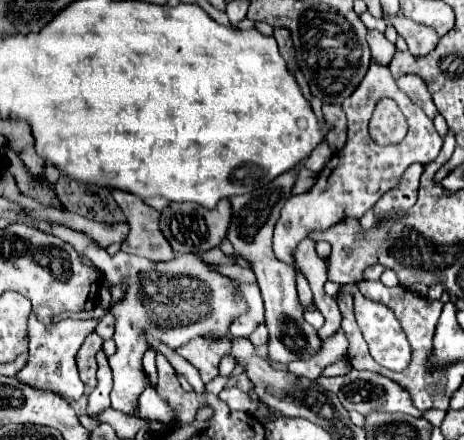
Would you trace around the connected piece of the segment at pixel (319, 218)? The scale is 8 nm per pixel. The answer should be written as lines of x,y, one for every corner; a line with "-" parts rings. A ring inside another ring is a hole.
371,61
371,67
365,75
365,79
359,83
359,87
343,101
343,111
347,115
349,131
347,131
347,143
345,147
331,157
327,167
317,175
315,185
301,195
293,195
283,211
281,219
275,225
272,245
276,257
287,264
294,264
293,251
303,241
309,237
313,231
325,231
337,221
345,217
357,217
361,219
381,195
391,191
393,187
399,185
401,175
407,171
411,163
431,163
439,151
441,151
441,137
437,135
433,121
423,115
423,111
413,105
407,95
399,91
395,85
395,79
391,77
387,67
381,67
-
381,97
391,97
409,123
409,133
399,145
389,145
389,147
379,147
367,133
367,123
373,113
375,103

